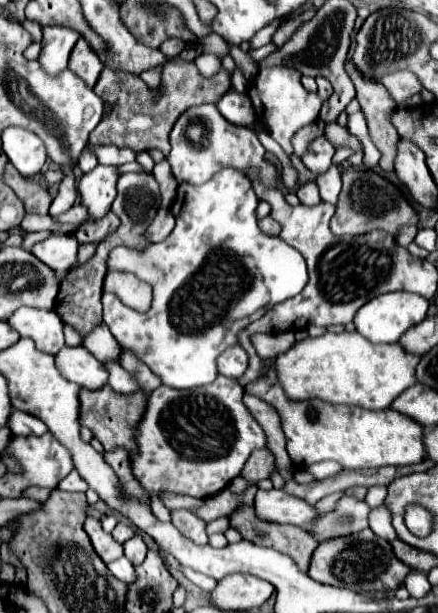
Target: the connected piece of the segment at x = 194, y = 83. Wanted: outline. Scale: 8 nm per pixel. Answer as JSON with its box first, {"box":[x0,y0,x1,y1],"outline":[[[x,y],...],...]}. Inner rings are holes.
{"box":[90,60,230,156],"outline":[[[172,60],[164,64],[164,74],[162,74],[164,92],[158,102],[152,102],[152,90],[148,90],[148,86],[138,76],[126,76],[126,74],[116,76],[116,72],[104,68],[94,86],[94,92],[112,106],[112,112],[104,116],[100,124],[92,130],[90,142],[114,144],[118,148],[134,148],[136,152],[146,152],[156,148],[166,156],[170,152],[168,134],[178,116],[190,106],[220,100],[228,92],[228,78],[230,74],[224,68],[220,68],[220,72],[214,74],[212,78],[204,78],[194,62]]]}

